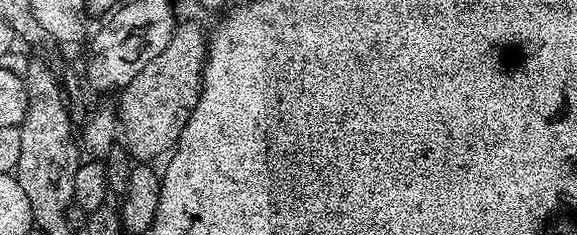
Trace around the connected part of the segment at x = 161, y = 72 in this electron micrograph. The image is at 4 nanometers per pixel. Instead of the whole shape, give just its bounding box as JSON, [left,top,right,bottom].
[117,23,208,162]

